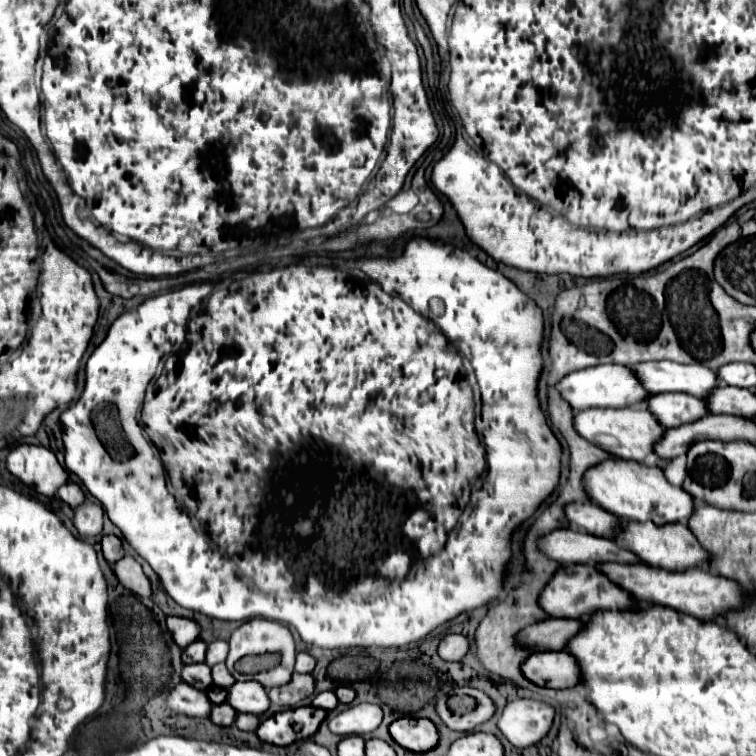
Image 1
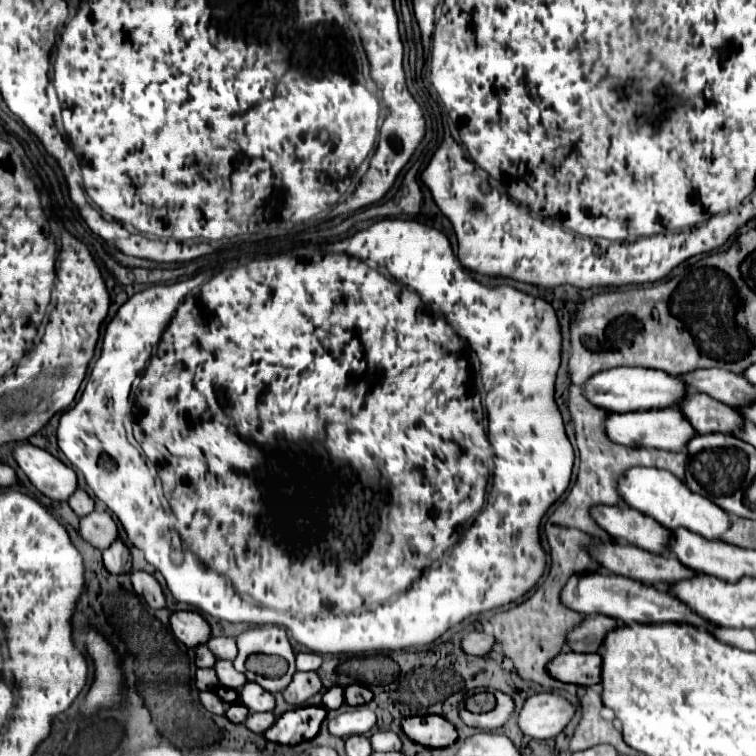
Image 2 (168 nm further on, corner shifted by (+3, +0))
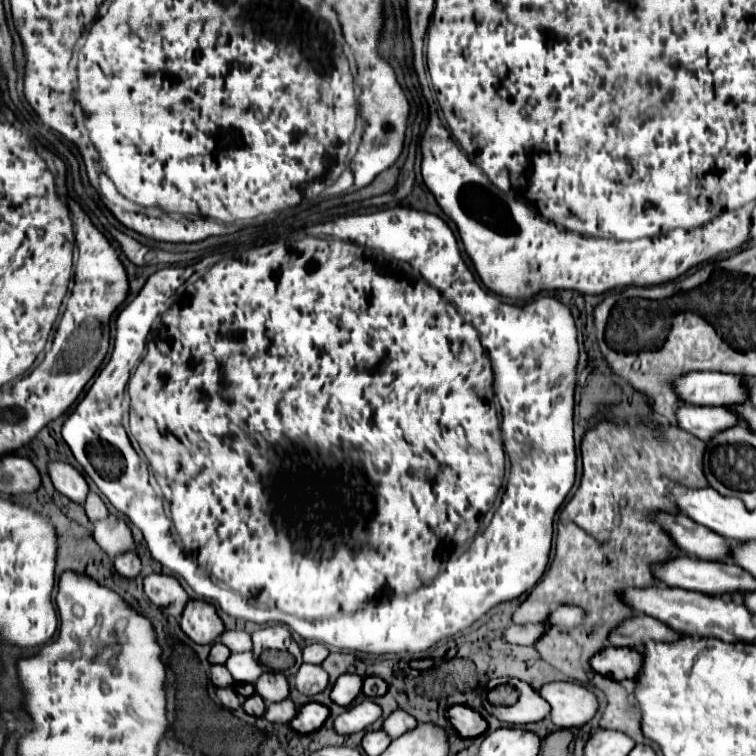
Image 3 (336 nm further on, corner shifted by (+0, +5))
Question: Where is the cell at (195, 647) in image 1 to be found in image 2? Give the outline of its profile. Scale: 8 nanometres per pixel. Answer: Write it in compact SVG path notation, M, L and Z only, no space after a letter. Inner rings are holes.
M201 644L201 646L197 646L195 648L195 664L199 666L199 668L211 668L213 664L215 664L215 656L213 656L213 652L205 646L205 644Z

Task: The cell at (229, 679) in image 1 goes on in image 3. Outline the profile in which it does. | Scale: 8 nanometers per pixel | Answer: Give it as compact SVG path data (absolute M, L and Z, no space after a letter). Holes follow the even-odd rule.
M232 653L226 667L238 683L256 683L256 679L264 673L264 665L260 665L252 653Z

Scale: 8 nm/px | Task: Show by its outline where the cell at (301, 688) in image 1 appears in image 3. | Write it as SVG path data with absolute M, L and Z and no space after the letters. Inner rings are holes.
M304 663L296 673L296 687L304 695L322 693L328 687L328 673L322 669L322 665Z

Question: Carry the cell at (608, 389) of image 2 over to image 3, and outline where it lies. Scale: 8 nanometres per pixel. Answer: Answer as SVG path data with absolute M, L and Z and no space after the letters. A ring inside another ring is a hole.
M690 373L676 379L676 393L682 401L692 405L732 405L732 401L746 403L740 377L734 373Z

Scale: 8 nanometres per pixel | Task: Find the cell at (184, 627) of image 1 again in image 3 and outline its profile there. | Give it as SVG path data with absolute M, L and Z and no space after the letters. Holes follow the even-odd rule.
M190 601L180 619L182 631L200 645L216 643L224 631L224 623L216 613L216 607L208 601Z

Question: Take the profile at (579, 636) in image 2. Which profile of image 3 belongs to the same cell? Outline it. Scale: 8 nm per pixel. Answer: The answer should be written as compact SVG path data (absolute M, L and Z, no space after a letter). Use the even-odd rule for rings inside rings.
M638 613L636 617L620 623L620 627L608 637L608 645L632 647L632 649L642 651L648 641L672 643L678 639L680 639L680 635L676 635L674 629L668 629L662 621L656 621L644 613Z

